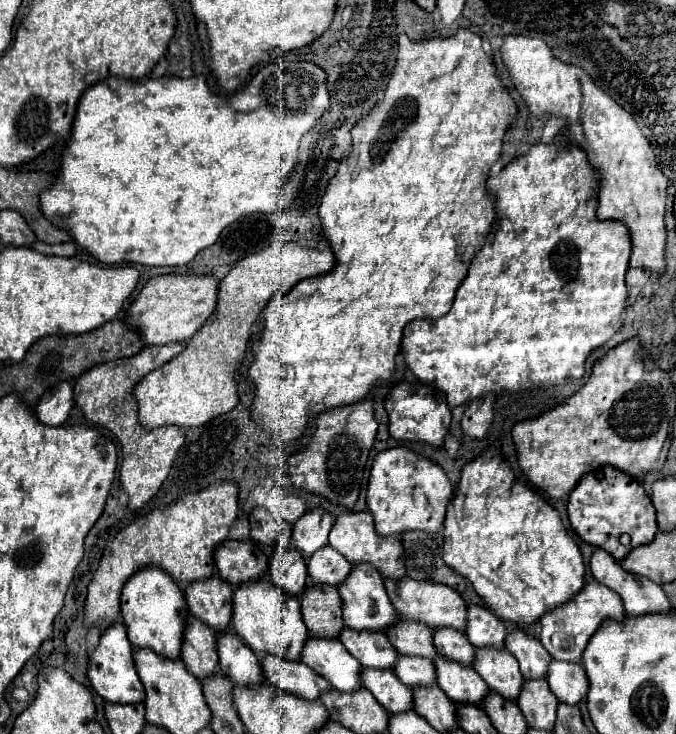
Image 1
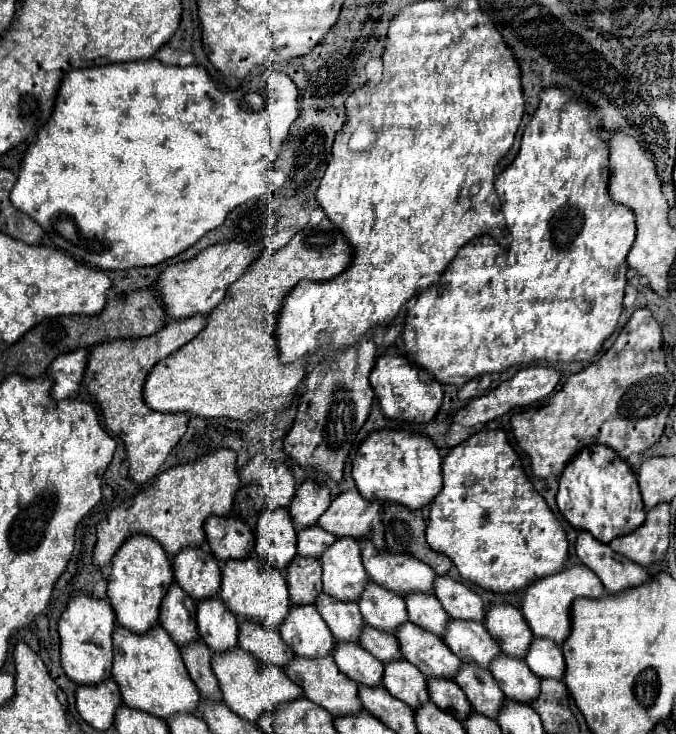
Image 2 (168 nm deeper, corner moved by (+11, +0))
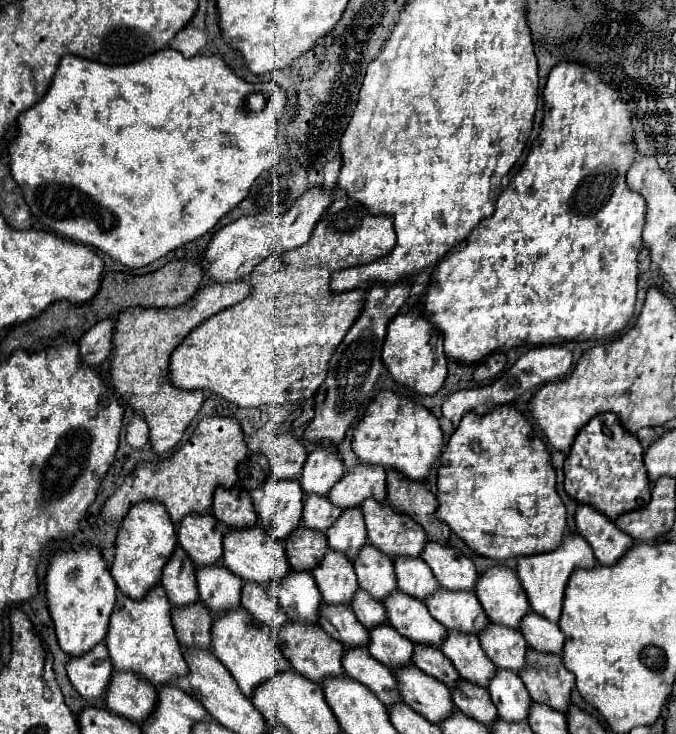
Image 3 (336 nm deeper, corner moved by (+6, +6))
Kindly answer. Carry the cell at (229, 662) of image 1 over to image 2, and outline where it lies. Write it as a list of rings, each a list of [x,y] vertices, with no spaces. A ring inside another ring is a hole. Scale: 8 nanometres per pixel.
[[[218,598],[198,602],[196,622],[200,630],[200,640],[212,652],[228,652],[238,646],[238,622],[232,614],[228,614]]]

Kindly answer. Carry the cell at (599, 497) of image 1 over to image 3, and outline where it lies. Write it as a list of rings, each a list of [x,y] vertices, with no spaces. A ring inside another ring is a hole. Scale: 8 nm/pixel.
[[[611,412],[595,416],[577,434],[565,458],[565,490],[581,504],[589,504],[611,520],[641,508],[651,498],[651,482],[643,466],[643,448],[637,436],[621,428],[621,420]]]

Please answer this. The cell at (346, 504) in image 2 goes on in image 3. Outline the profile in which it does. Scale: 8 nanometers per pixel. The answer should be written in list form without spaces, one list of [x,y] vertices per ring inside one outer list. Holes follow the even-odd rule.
[[[357,464],[343,474],[343,478],[329,492],[329,500],[339,508],[359,506],[367,498],[385,500],[385,468],[377,468],[371,464]]]

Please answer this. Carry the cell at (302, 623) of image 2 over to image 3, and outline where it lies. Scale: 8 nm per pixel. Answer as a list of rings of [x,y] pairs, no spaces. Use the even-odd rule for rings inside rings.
[[[293,572],[281,580],[281,584],[269,586],[271,594],[279,600],[283,610],[291,620],[301,622],[317,622],[321,592],[317,592],[317,584],[313,576],[305,576],[305,572]]]

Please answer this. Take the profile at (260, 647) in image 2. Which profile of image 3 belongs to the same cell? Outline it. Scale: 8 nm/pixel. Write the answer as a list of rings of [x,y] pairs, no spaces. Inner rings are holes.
[[[243,582],[241,606],[249,614],[253,614],[253,618],[263,626],[277,628],[287,622],[285,612],[281,612],[281,608],[277,608],[277,600],[273,596],[269,596],[267,588],[261,588],[261,584]]]

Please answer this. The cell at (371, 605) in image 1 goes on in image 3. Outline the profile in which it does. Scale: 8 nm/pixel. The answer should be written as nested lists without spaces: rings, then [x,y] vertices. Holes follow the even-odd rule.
[[[351,508],[349,512],[341,514],[337,518],[337,524],[333,524],[333,528],[329,528],[329,532],[325,534],[329,540],[329,548],[343,552],[347,558],[353,560],[367,540],[361,508]]]

